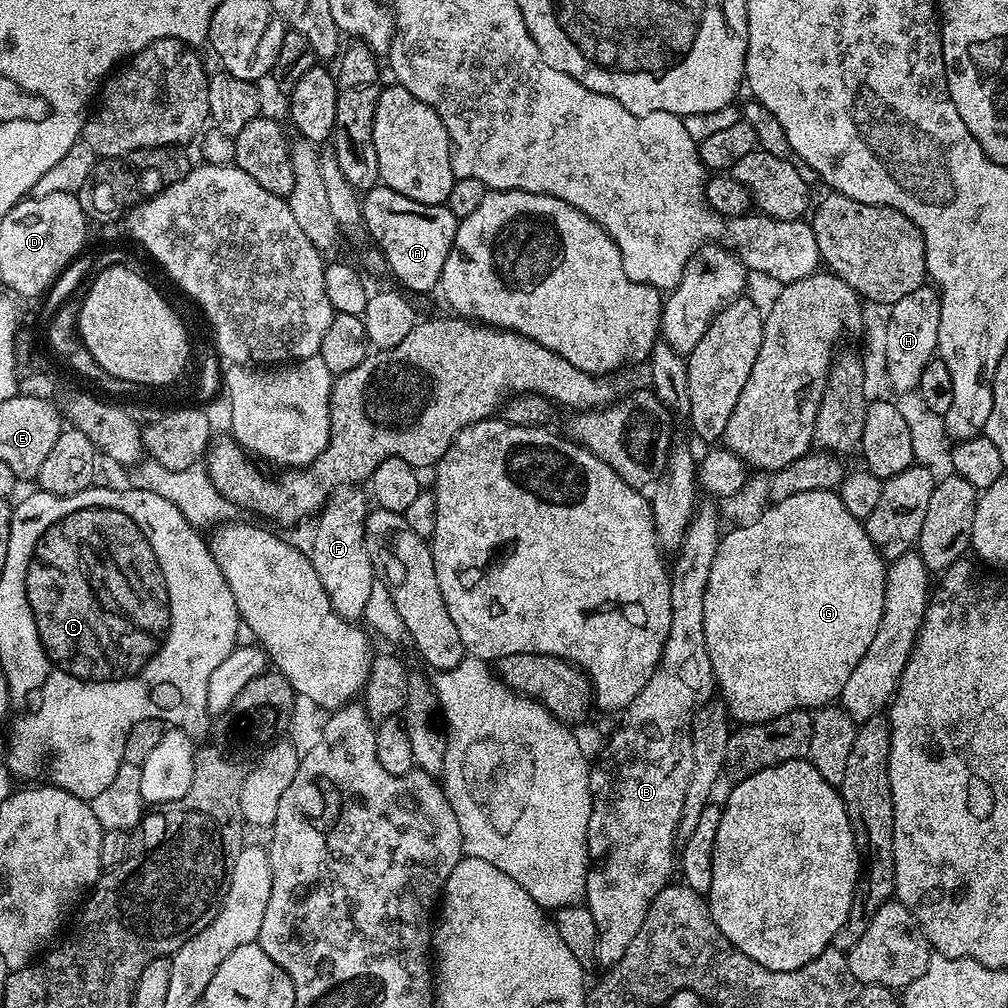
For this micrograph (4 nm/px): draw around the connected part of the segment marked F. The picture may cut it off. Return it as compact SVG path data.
M345 486L336 489L328 497L328 503L314 524L316 533L311 553L312 565L314 570L318 570L318 578L322 578L330 606L334 606L339 616L353 622L359 621L364 615L374 579L372 564L363 544L363 528L370 511L370 500L360 491L359 487Z

